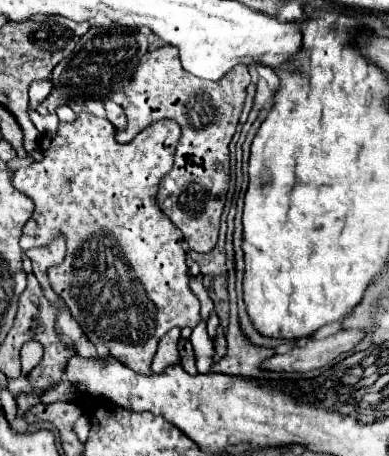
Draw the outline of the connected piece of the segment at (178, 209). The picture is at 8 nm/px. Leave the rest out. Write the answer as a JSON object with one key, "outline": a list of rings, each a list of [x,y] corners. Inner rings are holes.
{"outline":[[[165,45],[161,49],[155,49],[153,53],[147,53],[141,59],[133,79],[125,87],[127,97],[123,101],[123,109],[127,115],[127,129],[117,131],[119,141],[131,141],[139,131],[143,131],[143,127],[147,127],[159,119],[173,119],[181,127],[181,139],[175,149],[175,163],[173,163],[173,169],[165,175],[163,183],[159,183],[157,205],[173,221],[173,225],[181,229],[183,237],[189,241],[189,247],[197,253],[207,253],[217,243],[219,221],[221,221],[221,213],[223,213],[225,197],[227,197],[227,189],[229,189],[229,143],[231,143],[231,137],[235,135],[235,129],[239,123],[239,115],[241,115],[243,103],[245,103],[249,79],[251,77],[249,77],[247,67],[241,65],[241,67],[233,67],[223,79],[219,79],[215,83],[203,81],[203,79],[183,71],[177,47]]]}

